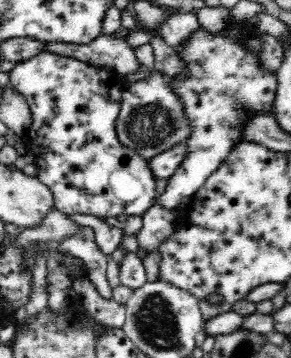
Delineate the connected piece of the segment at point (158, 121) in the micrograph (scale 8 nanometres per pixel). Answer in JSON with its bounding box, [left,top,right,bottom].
[115,71,190,160]

